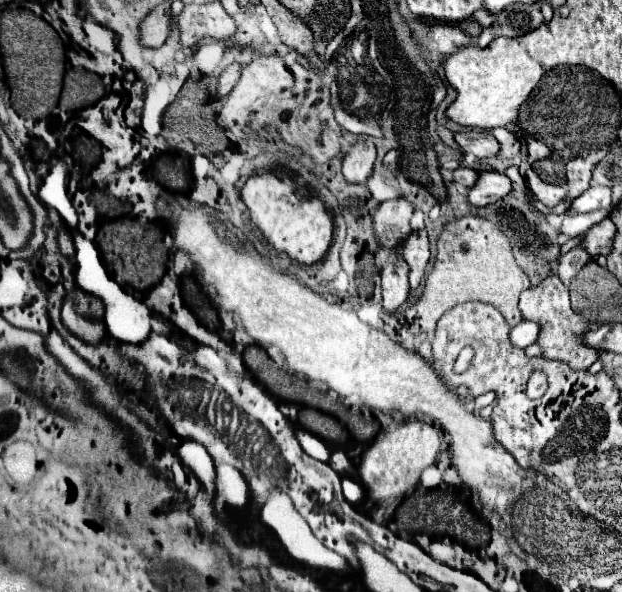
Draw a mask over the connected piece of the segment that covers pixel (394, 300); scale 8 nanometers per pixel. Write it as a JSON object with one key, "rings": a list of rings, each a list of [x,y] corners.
{"rings":[[[386,260],[382,266],[382,298],[384,298],[384,310],[396,312],[410,294],[408,286],[408,268],[402,264],[402,260]]]}

